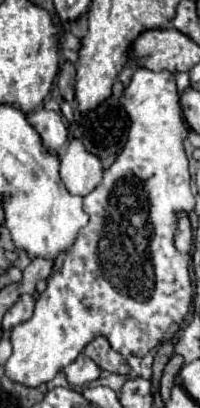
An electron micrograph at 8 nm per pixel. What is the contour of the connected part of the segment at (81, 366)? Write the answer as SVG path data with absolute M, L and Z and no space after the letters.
M79 354L77 360L65 368L67 382L71 386L77 386L77 388L95 382L99 378L99 374L101 374L101 368L91 358L87 358L85 354Z

